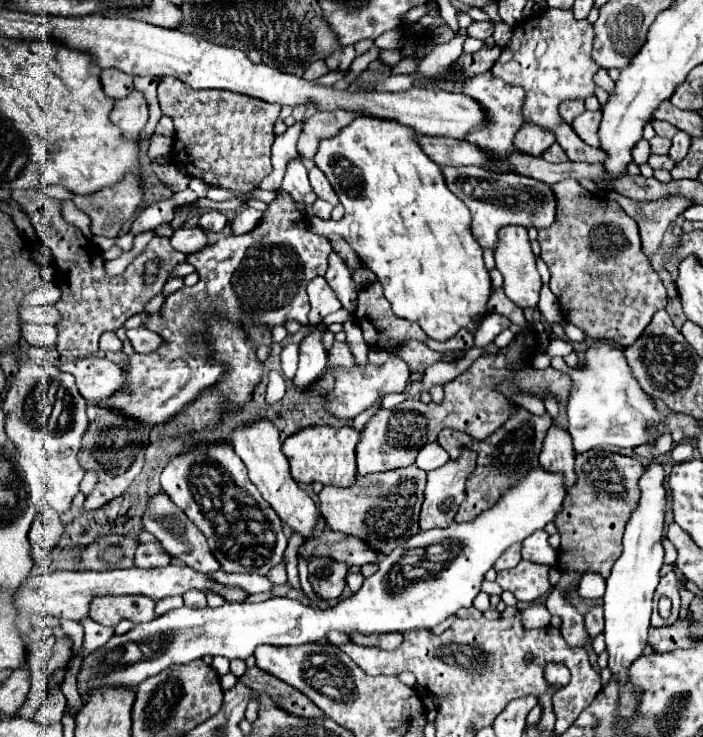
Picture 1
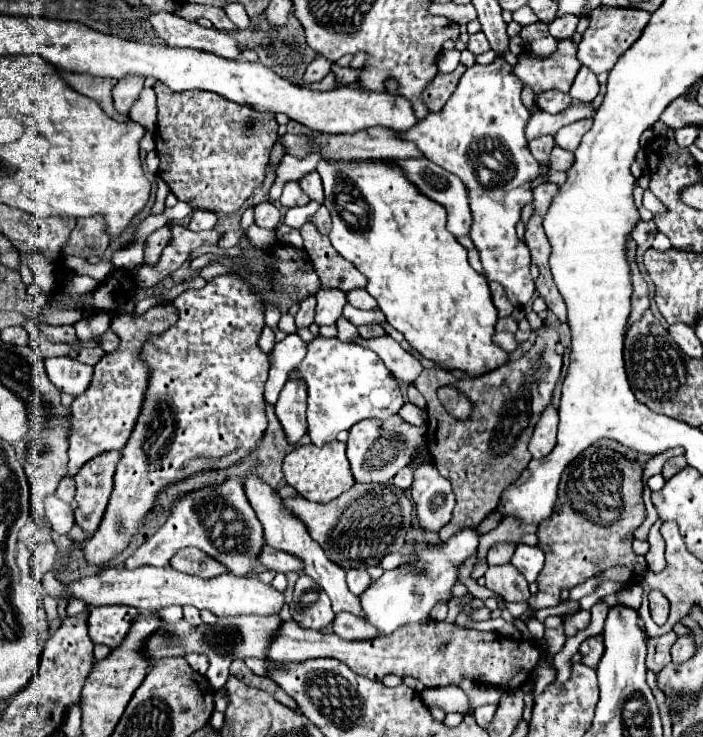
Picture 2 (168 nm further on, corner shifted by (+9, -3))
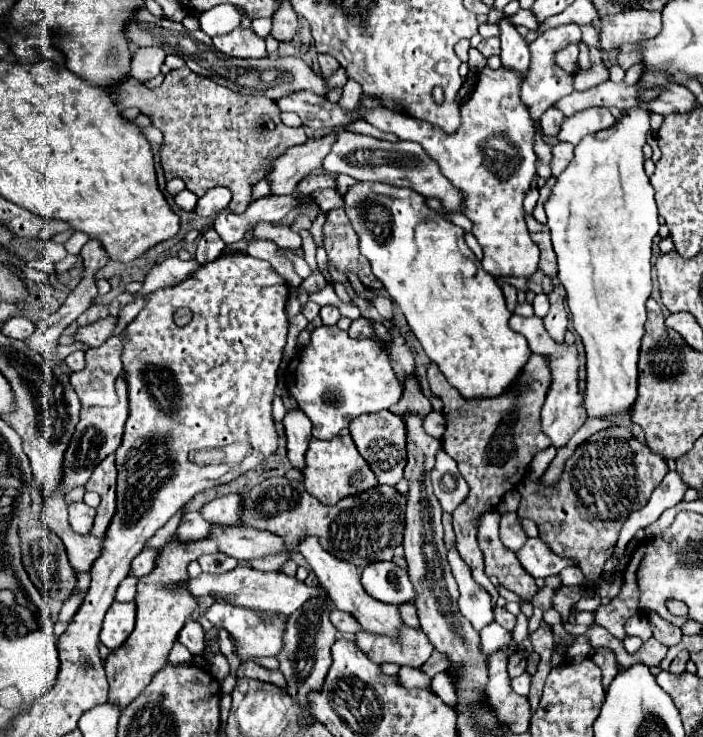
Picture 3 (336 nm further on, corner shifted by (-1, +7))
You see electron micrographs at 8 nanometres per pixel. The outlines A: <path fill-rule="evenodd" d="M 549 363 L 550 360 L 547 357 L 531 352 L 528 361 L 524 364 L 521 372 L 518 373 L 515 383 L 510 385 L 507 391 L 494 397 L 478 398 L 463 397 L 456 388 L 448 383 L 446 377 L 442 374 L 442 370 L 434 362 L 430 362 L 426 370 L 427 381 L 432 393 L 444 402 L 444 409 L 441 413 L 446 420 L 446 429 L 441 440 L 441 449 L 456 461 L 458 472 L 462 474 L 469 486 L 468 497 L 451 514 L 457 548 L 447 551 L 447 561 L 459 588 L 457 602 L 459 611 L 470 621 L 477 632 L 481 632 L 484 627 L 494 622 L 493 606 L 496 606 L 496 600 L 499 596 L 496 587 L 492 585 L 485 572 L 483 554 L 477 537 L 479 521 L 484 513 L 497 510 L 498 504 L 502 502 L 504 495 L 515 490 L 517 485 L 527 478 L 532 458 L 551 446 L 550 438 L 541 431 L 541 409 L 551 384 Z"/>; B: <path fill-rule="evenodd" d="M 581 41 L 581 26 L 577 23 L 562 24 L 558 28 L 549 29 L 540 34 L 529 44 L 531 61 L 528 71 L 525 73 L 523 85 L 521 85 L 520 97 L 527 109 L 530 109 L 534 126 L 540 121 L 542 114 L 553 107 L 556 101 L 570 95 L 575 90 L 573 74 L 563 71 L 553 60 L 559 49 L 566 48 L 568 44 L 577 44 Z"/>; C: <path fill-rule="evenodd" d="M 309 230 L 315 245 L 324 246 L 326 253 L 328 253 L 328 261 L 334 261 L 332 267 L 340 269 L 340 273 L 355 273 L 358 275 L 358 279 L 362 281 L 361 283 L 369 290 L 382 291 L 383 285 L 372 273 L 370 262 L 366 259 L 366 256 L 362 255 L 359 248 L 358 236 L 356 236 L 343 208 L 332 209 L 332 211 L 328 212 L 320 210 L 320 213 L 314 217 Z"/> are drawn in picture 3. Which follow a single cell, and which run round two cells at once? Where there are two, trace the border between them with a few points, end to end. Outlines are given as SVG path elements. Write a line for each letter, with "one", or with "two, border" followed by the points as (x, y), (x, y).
A: two, border (457, 548), (459, 556), (470, 569), (471, 577), (489, 594), (493, 605)
B: one
C: two, border (327, 212), (322, 225), (323, 245)

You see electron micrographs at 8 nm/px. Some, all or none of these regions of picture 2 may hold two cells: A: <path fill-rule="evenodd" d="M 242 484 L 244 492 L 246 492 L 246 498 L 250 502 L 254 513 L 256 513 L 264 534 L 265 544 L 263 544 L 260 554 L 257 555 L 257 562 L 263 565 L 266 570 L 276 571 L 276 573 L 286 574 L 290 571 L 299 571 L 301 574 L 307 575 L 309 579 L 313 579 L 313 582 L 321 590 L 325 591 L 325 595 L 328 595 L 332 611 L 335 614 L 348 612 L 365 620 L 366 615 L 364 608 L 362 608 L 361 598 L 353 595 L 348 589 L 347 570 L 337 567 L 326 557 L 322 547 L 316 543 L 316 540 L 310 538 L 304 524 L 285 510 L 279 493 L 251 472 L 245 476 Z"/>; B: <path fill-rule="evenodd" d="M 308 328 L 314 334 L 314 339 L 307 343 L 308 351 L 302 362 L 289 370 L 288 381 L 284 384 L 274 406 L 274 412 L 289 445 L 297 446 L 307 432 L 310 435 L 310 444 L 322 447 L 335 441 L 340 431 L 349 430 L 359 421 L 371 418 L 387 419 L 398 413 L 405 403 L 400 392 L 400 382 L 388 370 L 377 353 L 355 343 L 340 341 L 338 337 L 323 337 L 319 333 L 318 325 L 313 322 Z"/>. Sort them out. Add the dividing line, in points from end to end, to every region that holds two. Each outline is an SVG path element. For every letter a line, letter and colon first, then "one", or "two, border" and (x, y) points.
A: two, border (265, 544), (296, 557), (301, 564), (300, 572)
B: two, border (288, 381), (298, 380), (304, 386), (304, 413), (306, 415), (307, 431)

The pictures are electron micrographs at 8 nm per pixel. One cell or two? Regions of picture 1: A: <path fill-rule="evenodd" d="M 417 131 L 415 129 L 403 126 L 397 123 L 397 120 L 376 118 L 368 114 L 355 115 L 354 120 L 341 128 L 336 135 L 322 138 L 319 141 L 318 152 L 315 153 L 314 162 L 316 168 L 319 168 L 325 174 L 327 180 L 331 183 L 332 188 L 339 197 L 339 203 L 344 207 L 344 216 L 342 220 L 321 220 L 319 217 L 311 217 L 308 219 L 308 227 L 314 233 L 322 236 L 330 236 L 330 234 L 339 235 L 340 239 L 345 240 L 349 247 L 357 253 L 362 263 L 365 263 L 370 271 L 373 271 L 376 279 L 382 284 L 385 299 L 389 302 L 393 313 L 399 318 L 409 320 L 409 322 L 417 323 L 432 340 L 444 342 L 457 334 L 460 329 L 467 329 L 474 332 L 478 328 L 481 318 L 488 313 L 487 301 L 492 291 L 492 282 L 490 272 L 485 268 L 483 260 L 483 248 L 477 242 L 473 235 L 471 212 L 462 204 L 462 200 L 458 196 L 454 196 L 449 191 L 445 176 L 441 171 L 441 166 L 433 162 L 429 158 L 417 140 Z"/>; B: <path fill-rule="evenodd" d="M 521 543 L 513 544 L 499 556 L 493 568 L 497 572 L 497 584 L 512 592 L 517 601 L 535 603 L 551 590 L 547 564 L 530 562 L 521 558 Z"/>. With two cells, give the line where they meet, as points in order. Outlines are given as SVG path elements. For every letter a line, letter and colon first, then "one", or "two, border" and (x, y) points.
A: one
B: two, border (521, 558), (513, 567), (497, 572)

